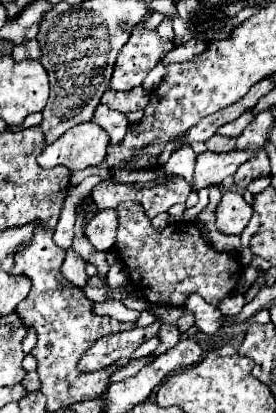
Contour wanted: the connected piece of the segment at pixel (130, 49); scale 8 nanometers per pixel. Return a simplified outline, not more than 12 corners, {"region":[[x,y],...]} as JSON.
{"region":[[141,21],[119,51],[115,91],[143,85],[173,49]]}

